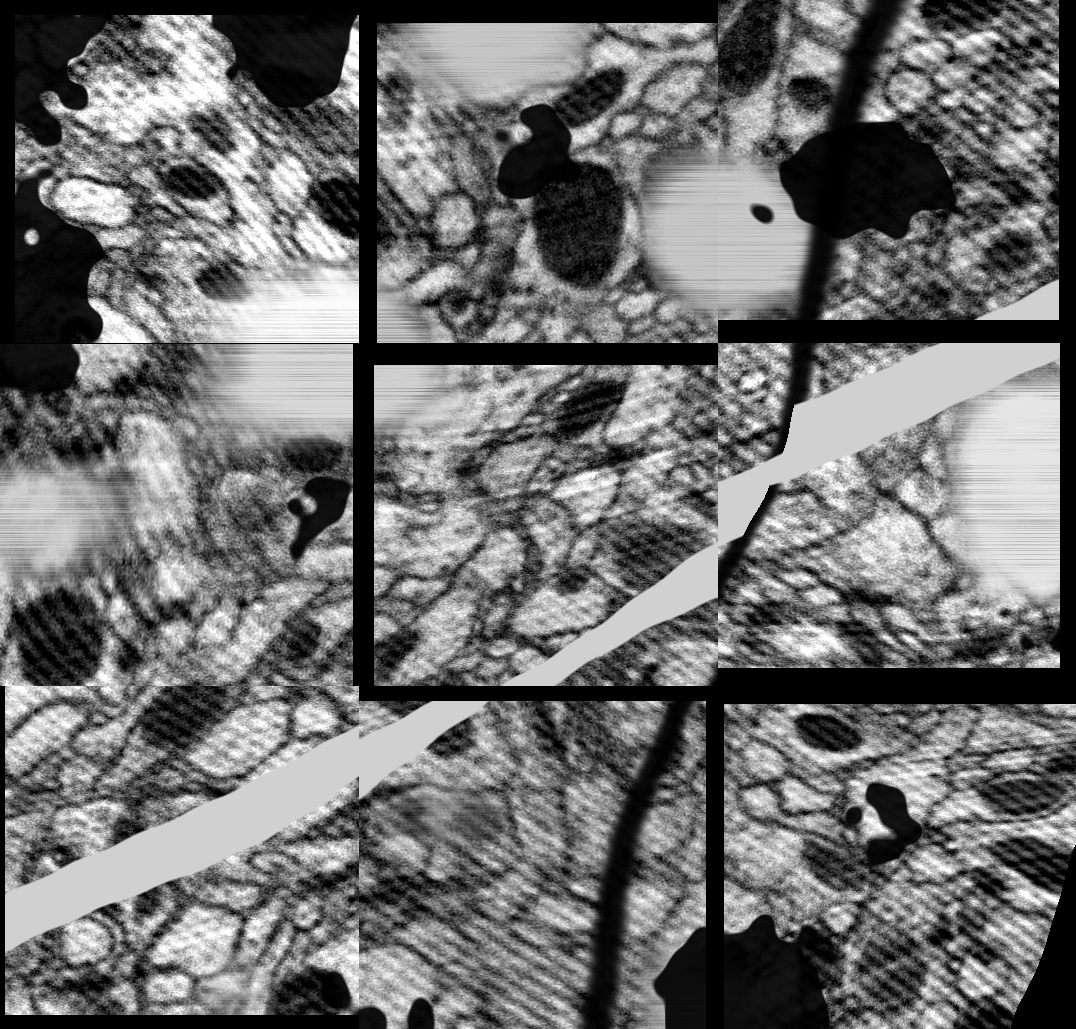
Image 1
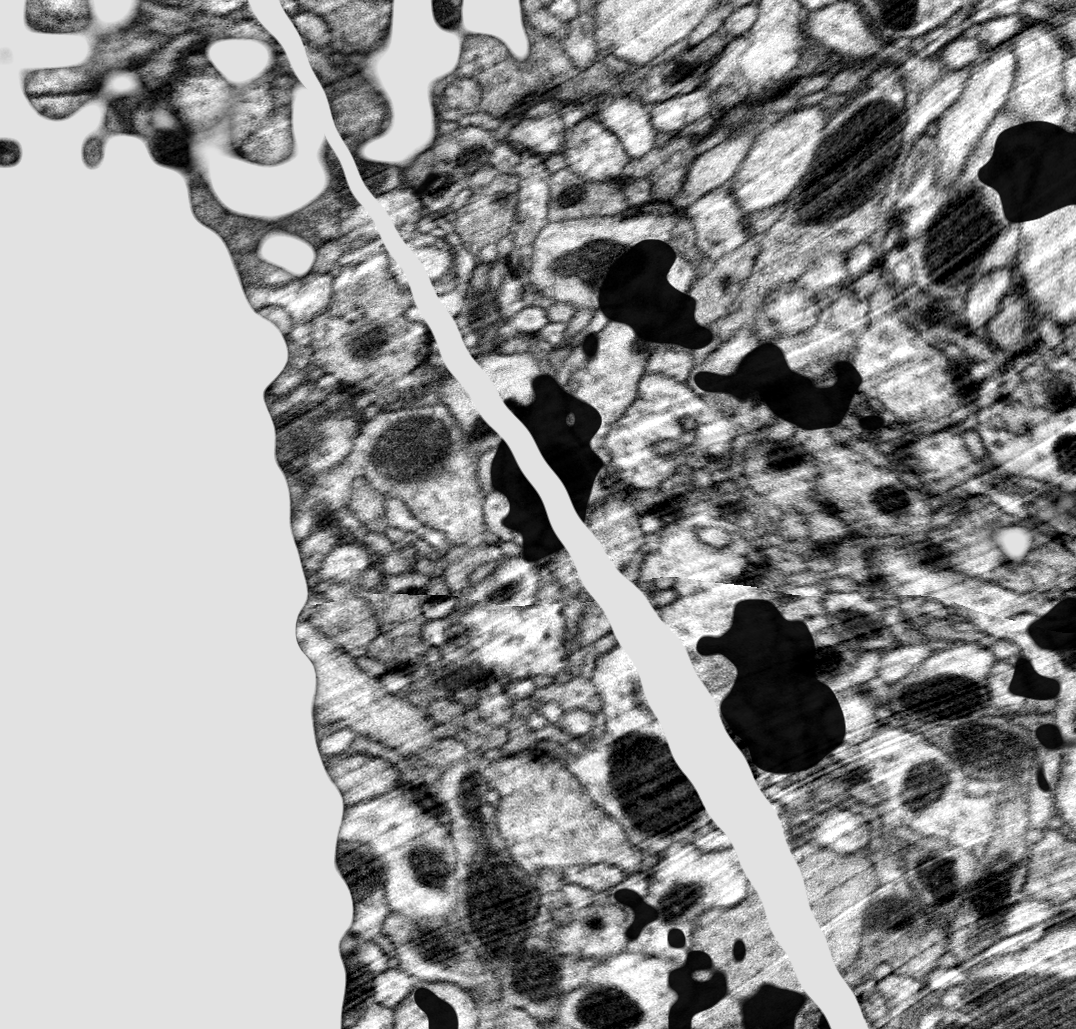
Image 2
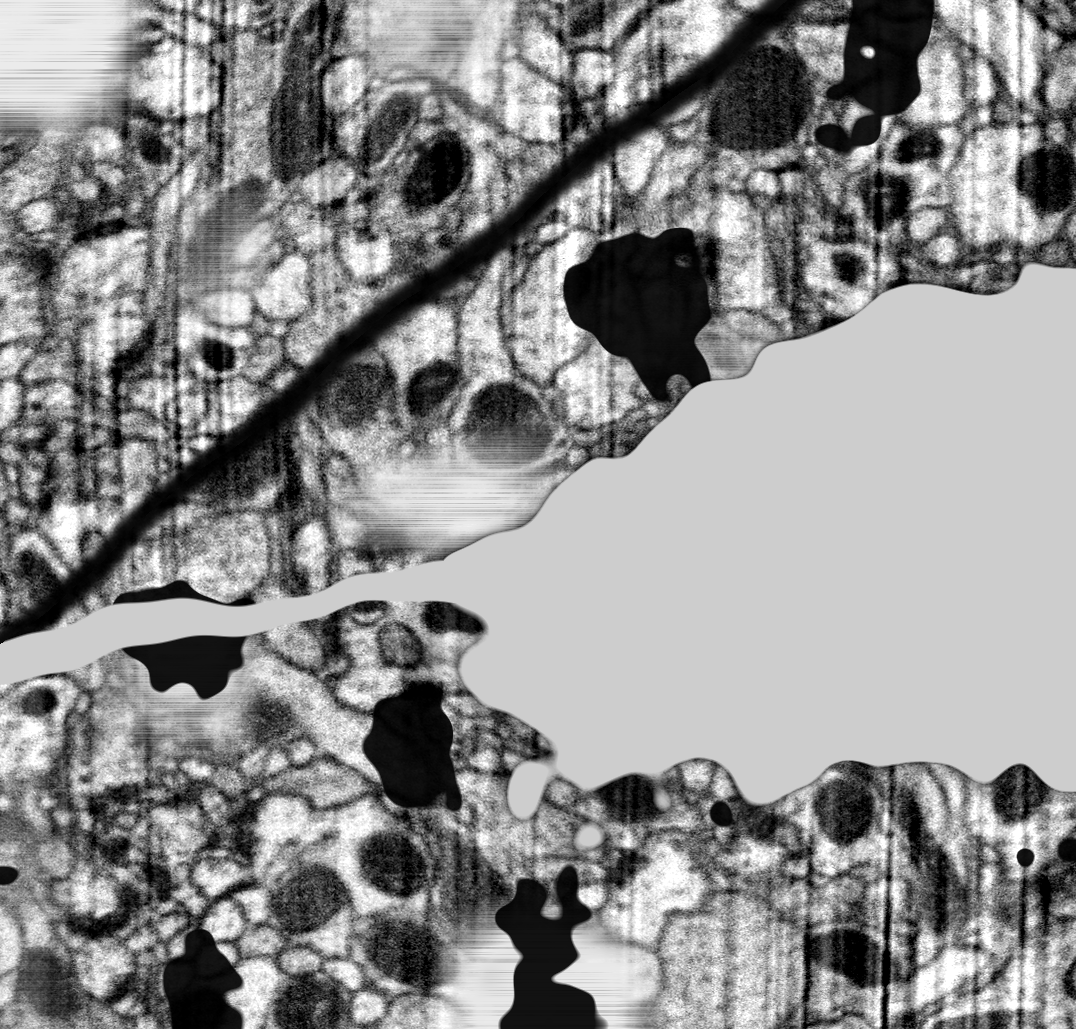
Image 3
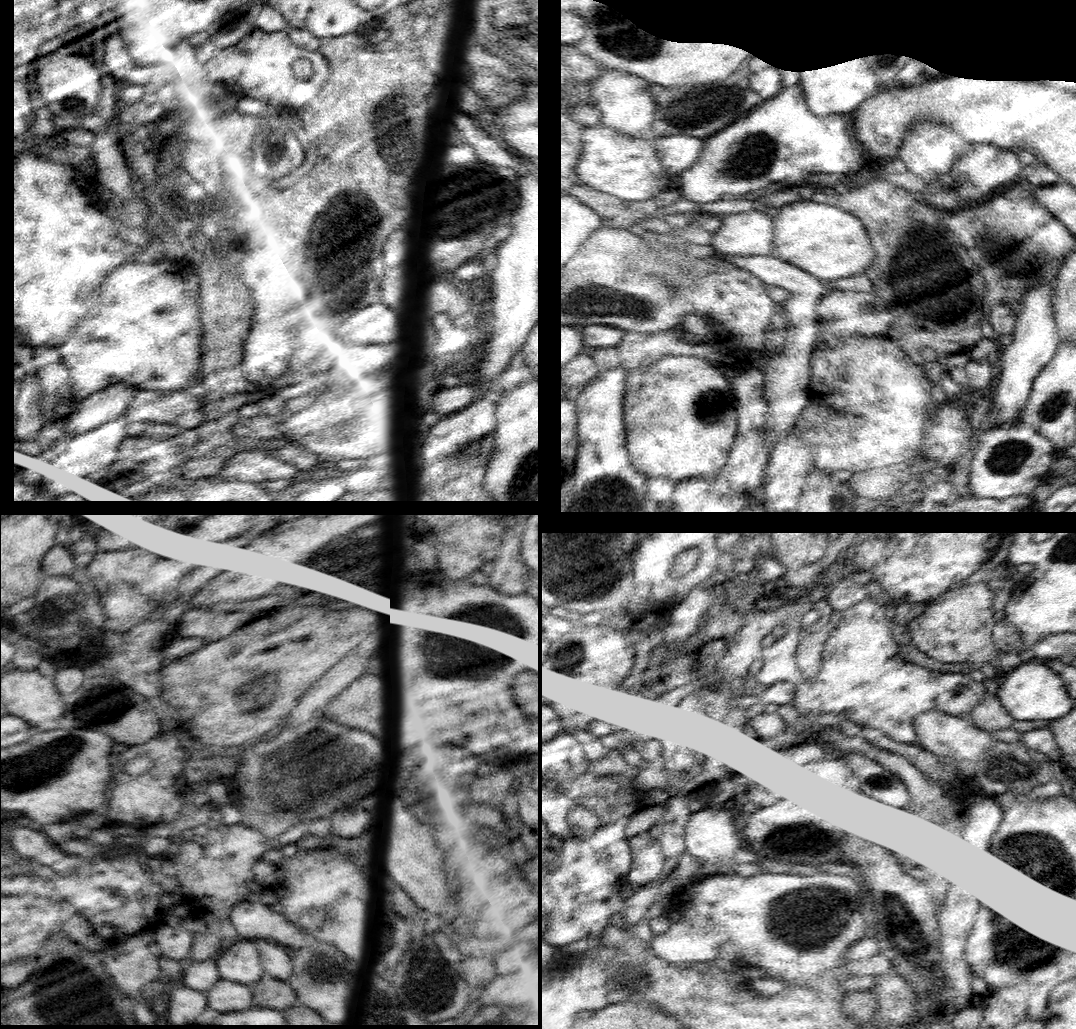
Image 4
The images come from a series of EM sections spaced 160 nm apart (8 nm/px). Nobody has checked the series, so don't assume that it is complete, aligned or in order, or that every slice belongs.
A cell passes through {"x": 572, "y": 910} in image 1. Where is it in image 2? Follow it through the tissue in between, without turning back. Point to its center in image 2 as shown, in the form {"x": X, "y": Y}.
{"x": 544, "y": 134}

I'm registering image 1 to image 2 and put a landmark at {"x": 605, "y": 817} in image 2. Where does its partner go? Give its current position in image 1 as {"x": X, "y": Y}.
{"x": 632, "y": 199}

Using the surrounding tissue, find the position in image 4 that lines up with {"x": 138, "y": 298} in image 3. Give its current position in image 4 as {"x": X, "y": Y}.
{"x": 285, "y": 326}

